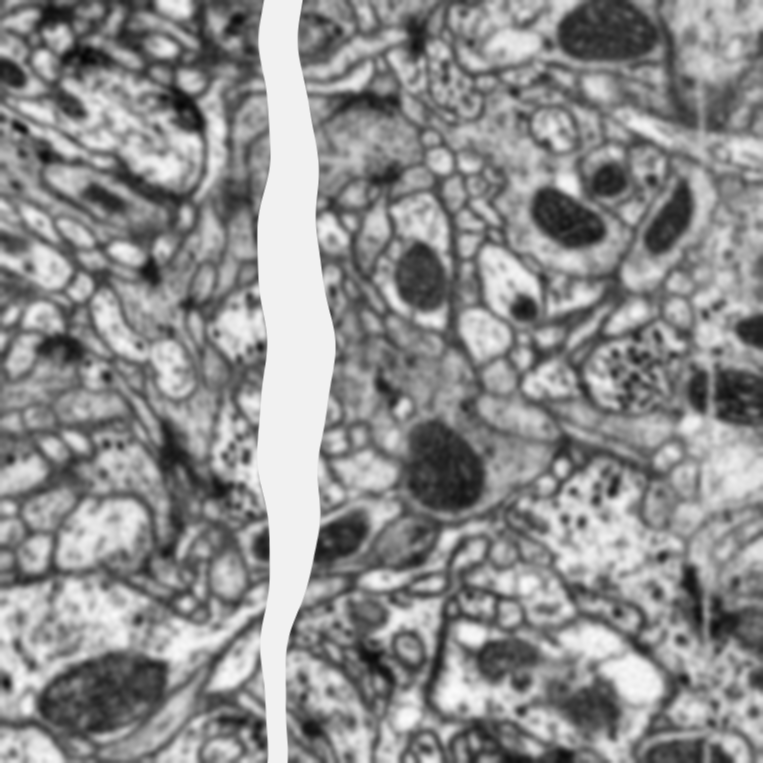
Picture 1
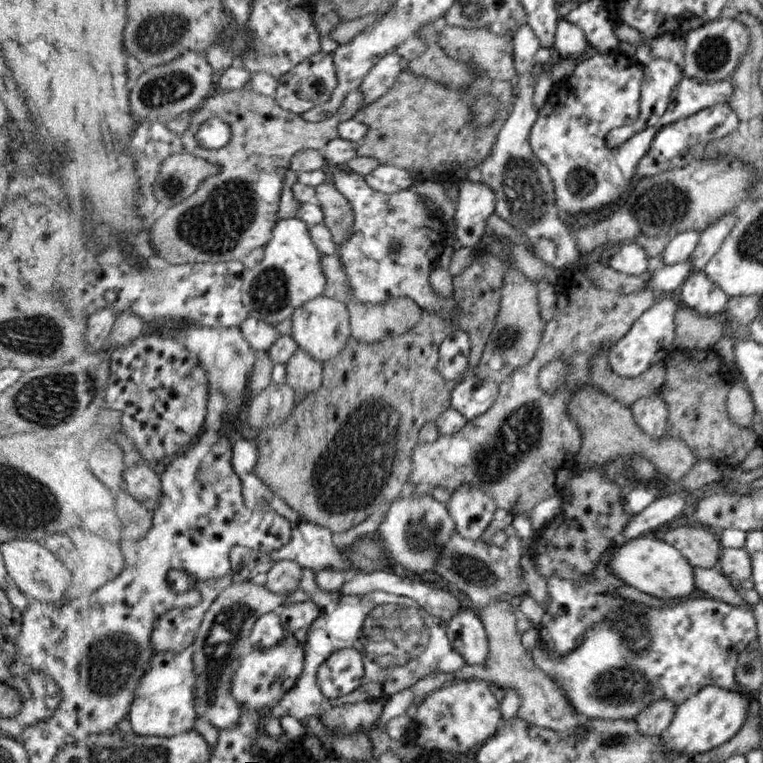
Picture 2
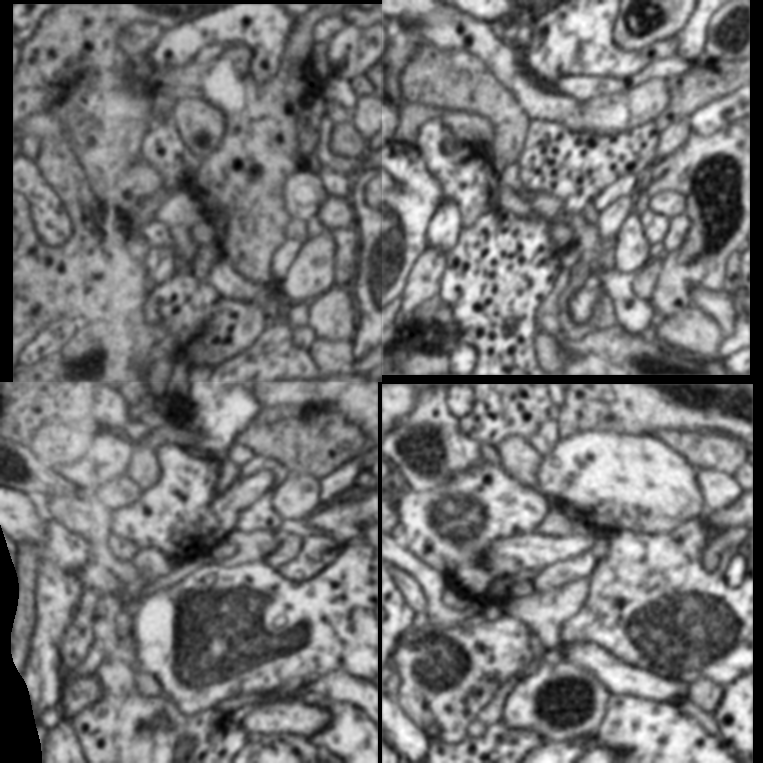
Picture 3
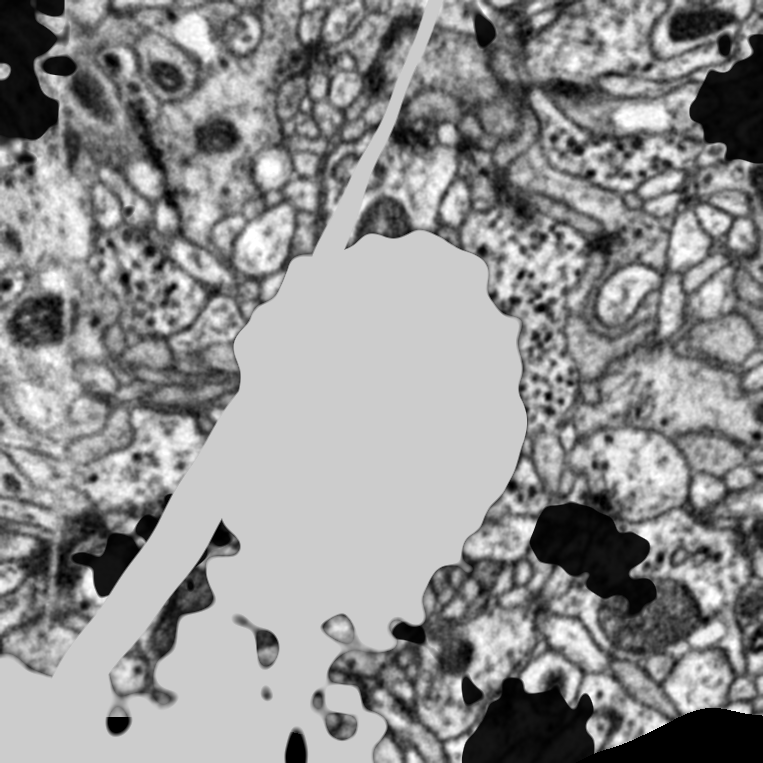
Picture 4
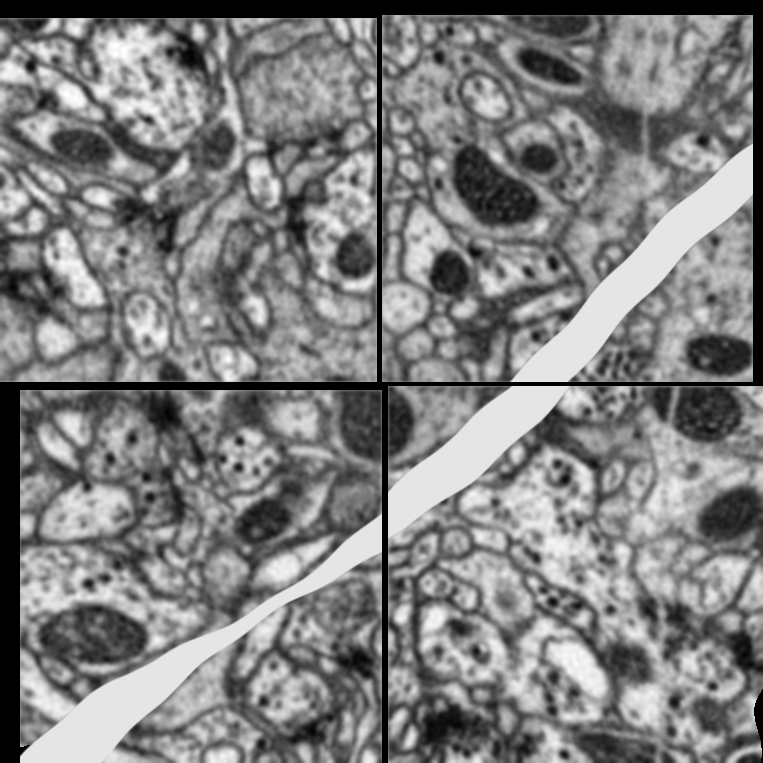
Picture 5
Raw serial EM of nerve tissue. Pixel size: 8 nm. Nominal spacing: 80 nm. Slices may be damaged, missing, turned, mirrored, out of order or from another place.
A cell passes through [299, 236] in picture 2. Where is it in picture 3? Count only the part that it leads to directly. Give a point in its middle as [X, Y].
[316, 270]

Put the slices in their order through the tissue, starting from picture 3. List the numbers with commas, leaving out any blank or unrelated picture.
3, 4, 1, 5, 2

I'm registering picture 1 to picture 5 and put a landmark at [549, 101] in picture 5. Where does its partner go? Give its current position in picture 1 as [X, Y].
[616, 125]

